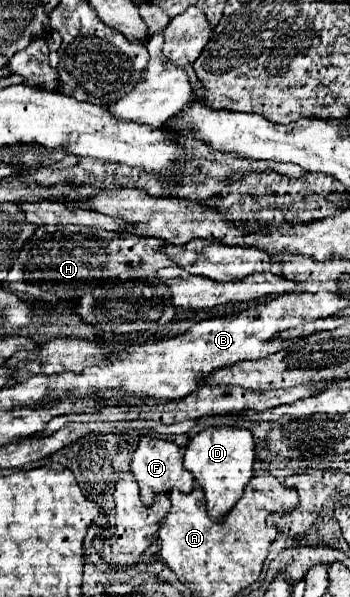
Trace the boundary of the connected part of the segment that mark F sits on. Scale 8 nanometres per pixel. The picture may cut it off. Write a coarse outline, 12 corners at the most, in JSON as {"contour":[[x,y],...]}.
{"contour":[[142,435],[132,473],[144,503],[174,487],[192,491],[182,449]]}

